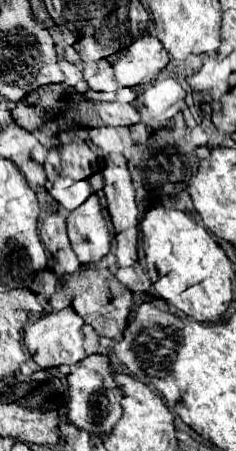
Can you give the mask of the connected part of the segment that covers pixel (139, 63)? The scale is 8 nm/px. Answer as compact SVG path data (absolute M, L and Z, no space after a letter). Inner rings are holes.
M152 35L138 37L128 49L118 53L114 63L116 81L120 87L149 84L168 65L168 53Z

